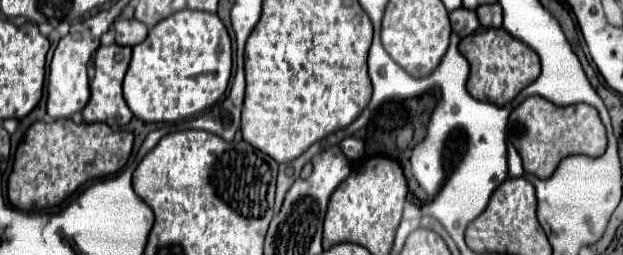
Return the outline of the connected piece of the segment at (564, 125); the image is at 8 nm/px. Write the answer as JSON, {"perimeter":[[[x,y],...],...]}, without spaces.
{"perimeter":[[[527,97],[521,105],[517,105],[511,111],[507,135],[523,159],[523,169],[539,179],[551,177],[561,159],[569,155],[599,157],[607,149],[607,131],[595,107],[585,103],[571,107],[557,107],[543,97]]]}

